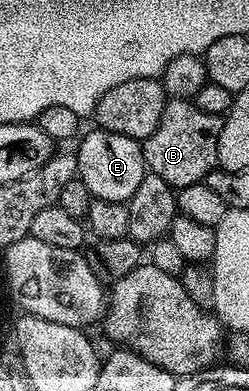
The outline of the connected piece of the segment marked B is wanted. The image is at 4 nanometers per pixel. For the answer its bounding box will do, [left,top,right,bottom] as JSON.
[142,99,224,190]

